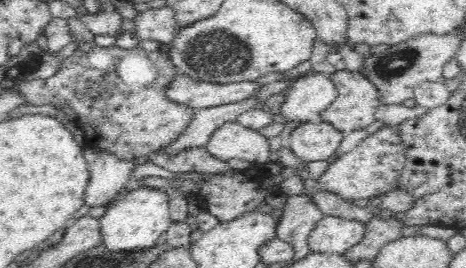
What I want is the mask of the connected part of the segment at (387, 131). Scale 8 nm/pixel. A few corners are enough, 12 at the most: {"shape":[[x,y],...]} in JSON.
{"shape":[[383,126],[333,163],[317,189],[371,199],[399,188],[407,154]]}

